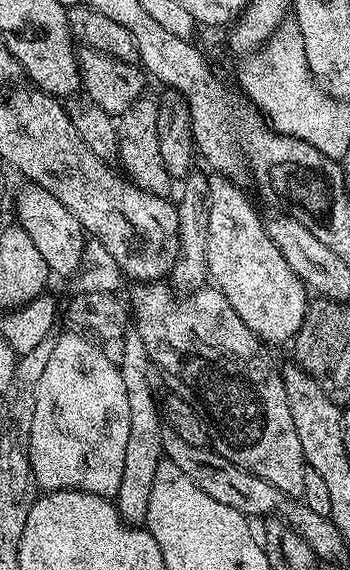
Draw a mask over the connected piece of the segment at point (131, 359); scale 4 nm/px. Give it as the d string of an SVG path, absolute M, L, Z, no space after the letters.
M132 329L125 334L120 347L118 366L122 385L126 385L126 397L130 401L130 433L126 436L126 451L122 457L120 488L114 493L114 502L121 519L129 525L140 525L148 517L148 498L154 483L154 473L162 462L162 417L158 403L152 397L152 383L148 380L150 360L146 345L142 345L140 332Z

